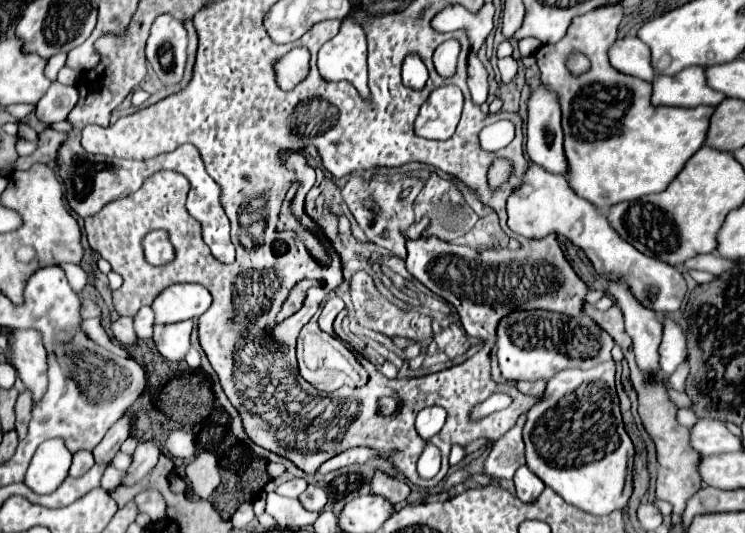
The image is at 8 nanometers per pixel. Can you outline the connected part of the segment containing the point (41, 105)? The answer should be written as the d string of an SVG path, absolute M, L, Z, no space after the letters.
M54 81L46 95L36 105L36 115L46 125L52 125L56 121L64 121L68 113L74 109L78 101L78 89L74 85L62 85Z

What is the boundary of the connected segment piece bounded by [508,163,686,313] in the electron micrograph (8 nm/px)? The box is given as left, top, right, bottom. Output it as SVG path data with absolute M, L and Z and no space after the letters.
M530 163L522 187L508 197L508 227L514 233L520 233L530 239L540 239L548 233L564 235L574 245L586 251L598 273L606 275L608 279L616 279L618 275L626 279L636 299L642 305L654 309L656 313L674 313L682 307L682 301L686 297L686 281L676 267L636 251L636 247L624 241L610 227L606 217L594 205L588 205L588 201L576 197L564 177L552 175L534 163Z

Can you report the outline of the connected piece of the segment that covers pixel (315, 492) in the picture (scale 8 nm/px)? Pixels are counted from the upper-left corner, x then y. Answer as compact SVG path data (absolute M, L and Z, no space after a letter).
M308 485L308 489L300 495L300 501L302 501L302 505L308 511L322 511L324 505L326 505L326 501L328 501L328 497L326 497L326 493L324 493L322 487Z

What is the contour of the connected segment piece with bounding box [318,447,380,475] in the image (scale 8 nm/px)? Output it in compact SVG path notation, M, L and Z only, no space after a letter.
M354 447L354 449L348 449L348 451L342 451L338 455L334 455L332 459L324 461L320 465L320 473L330 473L330 471L336 471L336 469L342 469L342 467L348 467L348 465L354 465L354 463L366 463L370 459L378 459L380 457L380 451L372 449L372 447Z

